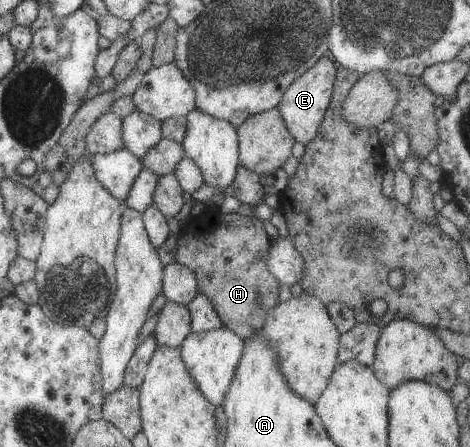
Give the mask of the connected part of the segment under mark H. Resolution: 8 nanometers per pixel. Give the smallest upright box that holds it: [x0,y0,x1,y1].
[175,208,278,340]

